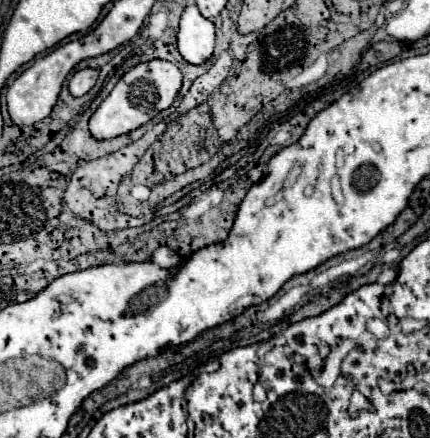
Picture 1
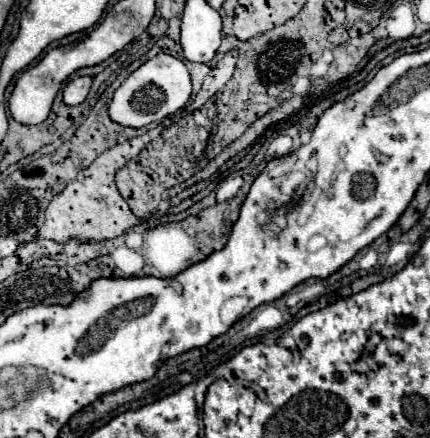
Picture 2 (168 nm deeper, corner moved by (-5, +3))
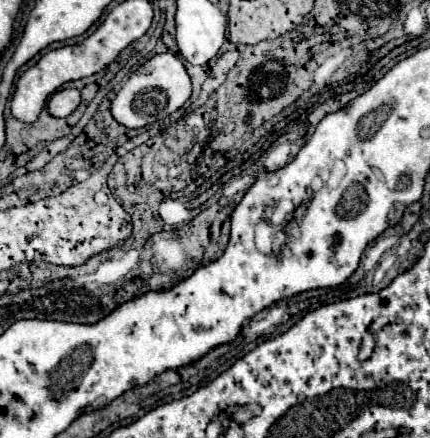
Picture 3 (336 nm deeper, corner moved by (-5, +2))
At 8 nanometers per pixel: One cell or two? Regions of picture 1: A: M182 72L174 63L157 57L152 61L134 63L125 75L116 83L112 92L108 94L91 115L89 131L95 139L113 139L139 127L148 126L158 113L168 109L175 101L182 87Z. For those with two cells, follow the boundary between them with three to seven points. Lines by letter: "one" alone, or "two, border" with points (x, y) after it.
A: one

